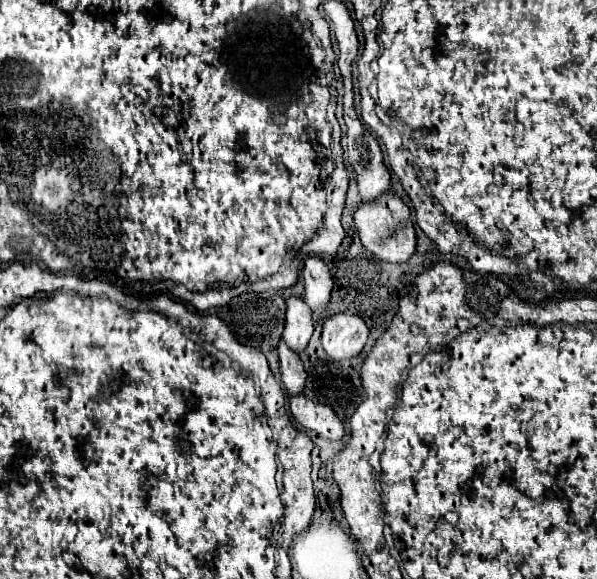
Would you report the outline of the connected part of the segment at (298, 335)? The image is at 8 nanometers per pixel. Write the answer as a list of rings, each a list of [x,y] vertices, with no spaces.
[[[289,298],[287,300],[287,322],[283,330],[283,340],[293,352],[303,352],[313,336],[313,322],[311,322],[311,310],[305,306],[301,298]]]

